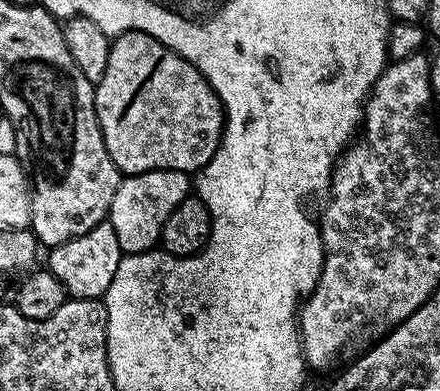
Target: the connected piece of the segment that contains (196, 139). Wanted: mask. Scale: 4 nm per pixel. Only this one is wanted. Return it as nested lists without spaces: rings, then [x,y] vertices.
[[[138,30],[116,35],[110,41],[109,55],[107,56],[107,72],[103,72],[101,79],[95,83],[93,103],[95,104],[95,112],[97,113],[99,128],[101,129],[101,135],[105,141],[107,152],[114,164],[117,165],[117,169],[125,176],[146,174],[149,170],[199,172],[209,163],[211,156],[215,156],[215,152],[221,143],[221,133],[225,131],[225,109],[222,108],[221,102],[217,99],[217,94],[211,88],[209,81],[186,58],[179,56],[171,48],[164,46],[159,40],[155,40]]]

